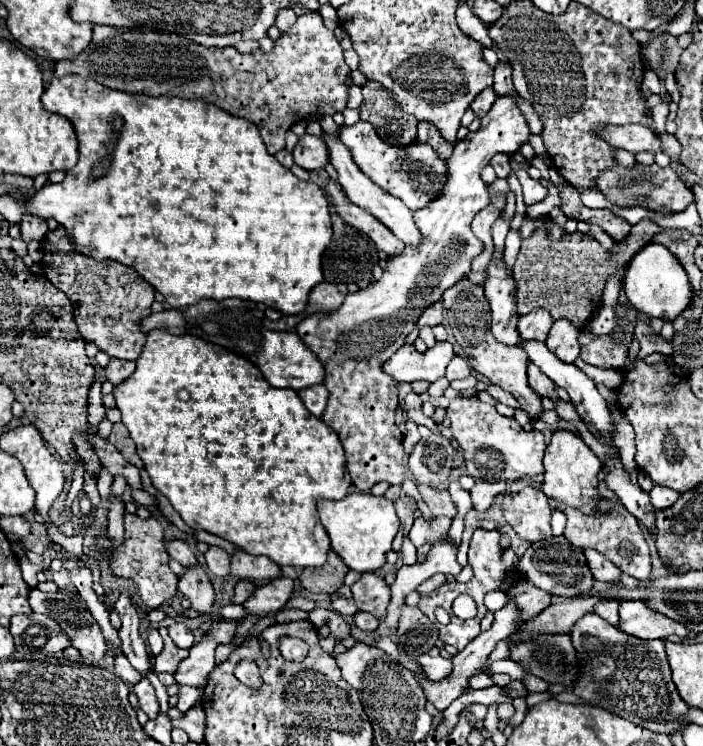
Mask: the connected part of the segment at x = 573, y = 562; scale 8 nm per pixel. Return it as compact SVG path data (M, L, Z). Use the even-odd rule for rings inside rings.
M564 535L530 543L526 553L518 561L518 571L526 579L530 579L538 589L544 589L544 591L548 591L548 593L552 593L556 597L578 597L582 593L590 591L592 583L594 583L594 577L588 571L582 549L572 547L564 539Z

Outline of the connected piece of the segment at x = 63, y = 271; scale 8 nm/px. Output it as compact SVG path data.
M58 227L56 231L48 233L44 237L44 259L42 259L42 269L46 273L46 277L62 291L68 295L68 299L74 305L74 321L78 323L78 329L82 333L82 337L86 341L96 343L96 347L104 353L108 353L110 357L116 359L128 359L128 361L136 361L142 353L142 347L146 343L146 337L140 331L140 319L150 315L150 305L154 303L154 287L150 283L144 283L144 279L140 279L140 275L136 275L136 271L122 267L120 263L96 263L84 255L76 255L72 249L72 243L66 235L66 231L62 227Z

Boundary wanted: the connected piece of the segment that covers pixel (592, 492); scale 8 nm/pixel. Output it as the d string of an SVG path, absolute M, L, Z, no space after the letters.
M556 429L552 433L550 445L546 447L546 455L544 455L544 469L546 471L544 471L542 491L546 497L552 497L560 503L596 515L596 501L594 501L594 497L598 497L596 475L602 469L602 463L592 453L592 449L578 437L578 433L570 429Z

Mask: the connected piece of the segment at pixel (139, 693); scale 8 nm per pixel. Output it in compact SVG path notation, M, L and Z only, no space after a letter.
M146 677L134 685L134 693L140 701L140 709L148 715L148 719L156 719L156 715L160 713L160 705L158 705L154 687L150 685L150 681Z

